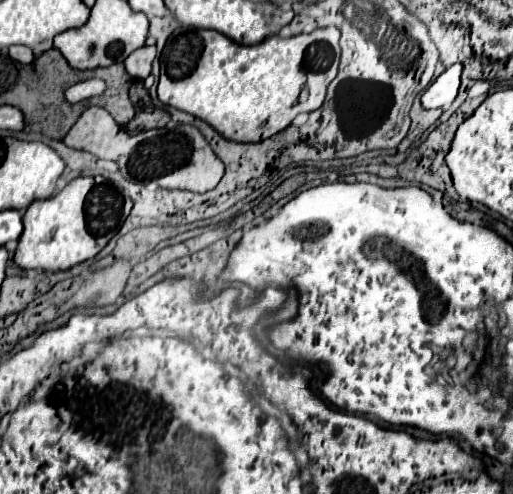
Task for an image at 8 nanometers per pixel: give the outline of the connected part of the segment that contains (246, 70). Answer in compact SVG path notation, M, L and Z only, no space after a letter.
M178 27L170 37L162 51L160 63L160 83L158 83L158 99L164 105L186 111L208 125L216 133L230 141L240 143L256 143L276 135L286 129L298 113L310 113L324 103L326 87L338 73L340 61L340 31L336 27L316 29L312 33L294 35L290 39L282 39L278 35L268 37L258 45L238 45L226 35L208 29L194 27Z

